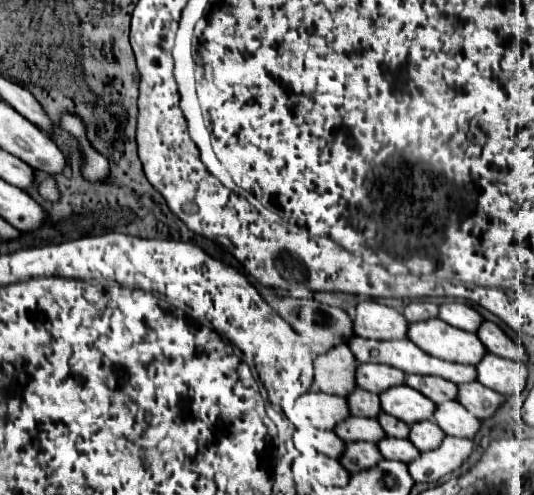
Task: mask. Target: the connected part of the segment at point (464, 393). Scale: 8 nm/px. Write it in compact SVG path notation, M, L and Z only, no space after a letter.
M471 381L471 383L461 383L457 385L459 393L457 393L457 401L475 417L479 419L487 419L493 415L493 411L497 411L497 407L505 401L505 397L485 385L481 385L479 381Z

